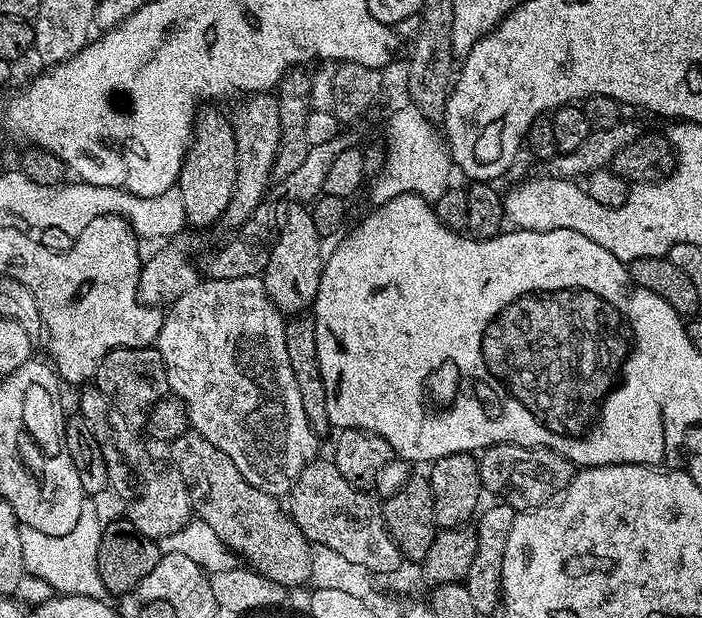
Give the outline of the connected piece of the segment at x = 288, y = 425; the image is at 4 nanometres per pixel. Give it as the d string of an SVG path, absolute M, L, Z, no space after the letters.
M260 276L226 278L225 280L204 278L201 281L201 284L192 282L189 288L180 293L179 298L170 304L164 318L164 325L154 345L164 363L164 373L168 379L169 389L176 398L183 400L187 405L188 423L191 431L206 438L206 442L218 446L218 450L222 450L222 454L226 454L226 458L230 458L230 462L234 462L234 466L238 466L242 478L246 478L246 482L250 482L250 486L277 498L287 497L292 491L298 474L302 474L304 467L317 459L316 440L318 440L318 434L310 426L310 422L306 418L306 410L302 410L298 382L294 378L294 370L290 370L290 358L286 355L285 317L276 309L274 302L266 294L266 286Z

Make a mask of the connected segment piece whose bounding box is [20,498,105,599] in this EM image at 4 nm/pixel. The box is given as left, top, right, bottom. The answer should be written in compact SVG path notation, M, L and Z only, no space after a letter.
M85 499L81 517L74 530L60 537L52 537L41 530L21 527L22 553L25 570L29 577L37 576L44 584L49 584L56 594L65 596L86 596L101 599L105 595L104 583L98 573L98 542L101 541L103 521L95 499Z

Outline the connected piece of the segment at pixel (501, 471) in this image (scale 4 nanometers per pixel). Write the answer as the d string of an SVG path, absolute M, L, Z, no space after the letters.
M493 444L478 456L480 483L492 492L500 491L503 503L527 510L552 499L572 481L574 466L562 454L549 448L527 448L521 444Z

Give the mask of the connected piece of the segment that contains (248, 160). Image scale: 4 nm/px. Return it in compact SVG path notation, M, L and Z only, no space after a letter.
M256 94L251 98L244 98L236 108L236 113L231 113L232 129L234 130L234 146L236 147L236 165L238 174L234 182L234 194L230 198L230 206L226 206L222 220L228 223L232 230L240 228L248 221L250 214L262 203L268 194L270 181L273 179L272 167L276 156L280 153L280 101L272 94Z

